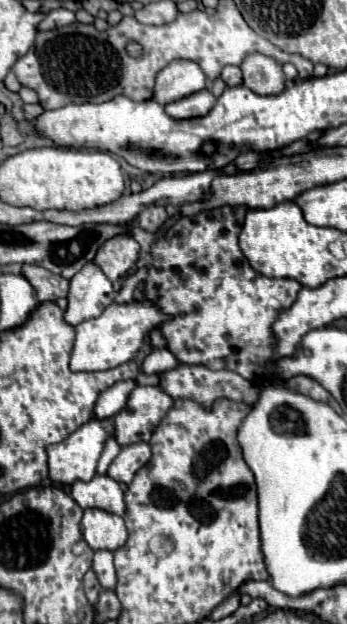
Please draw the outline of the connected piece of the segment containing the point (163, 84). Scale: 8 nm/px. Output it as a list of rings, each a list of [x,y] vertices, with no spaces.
[[[172,60],[156,76],[154,100],[166,106],[174,100],[190,96],[206,86],[206,74],[192,60]]]

